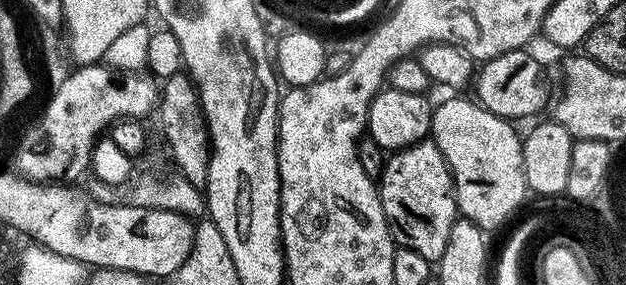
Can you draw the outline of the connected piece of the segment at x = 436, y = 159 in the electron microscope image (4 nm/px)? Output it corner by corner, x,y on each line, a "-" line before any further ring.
434,141
414,143
400,151
388,154
383,166
383,174
377,179
379,200
391,230
391,238
405,249
413,249
413,253
421,253
421,257
437,261
445,253
445,245
449,245
449,233
457,218
455,205
455,176
451,174
451,166
445,161
441,149

